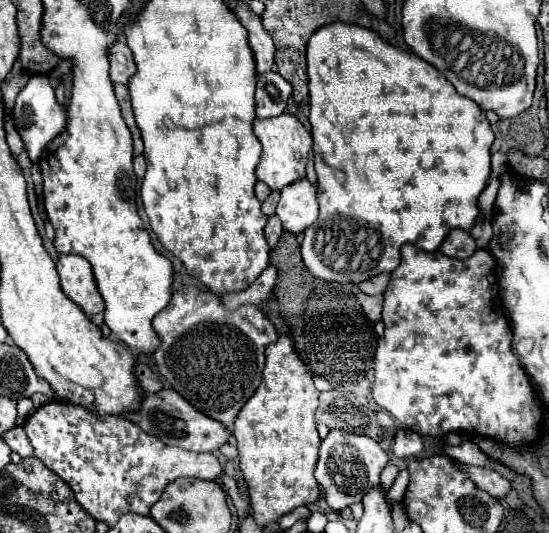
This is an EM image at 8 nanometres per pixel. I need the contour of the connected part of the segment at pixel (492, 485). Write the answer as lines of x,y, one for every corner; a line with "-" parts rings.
465,465
465,473
469,473
469,477
489,495
497,497
497,499
505,499
507,493
511,491
511,483
501,477
497,471
491,469
481,469
481,467
473,467
473,465

